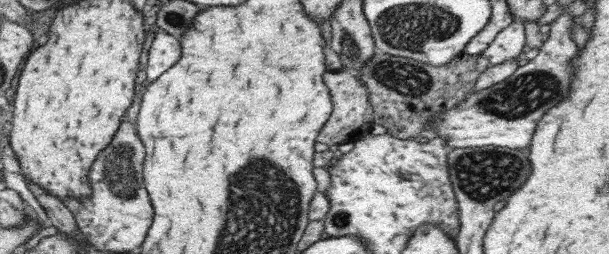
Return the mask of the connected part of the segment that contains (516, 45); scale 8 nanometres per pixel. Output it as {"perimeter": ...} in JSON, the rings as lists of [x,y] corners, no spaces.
{"perimeter":[[[512,22],[496,34],[496,38],[482,50],[482,55],[488,59],[489,66],[502,64],[506,60],[521,58],[526,50],[524,45],[524,27],[518,22]]]}

